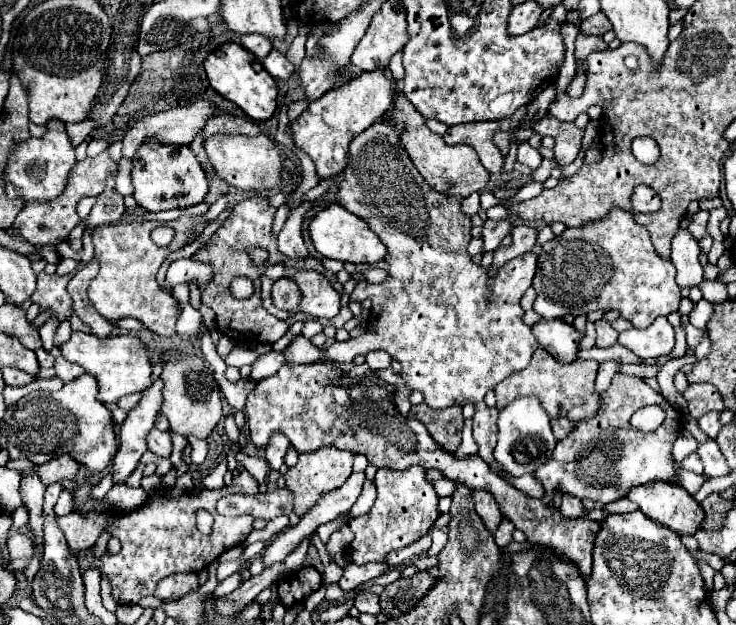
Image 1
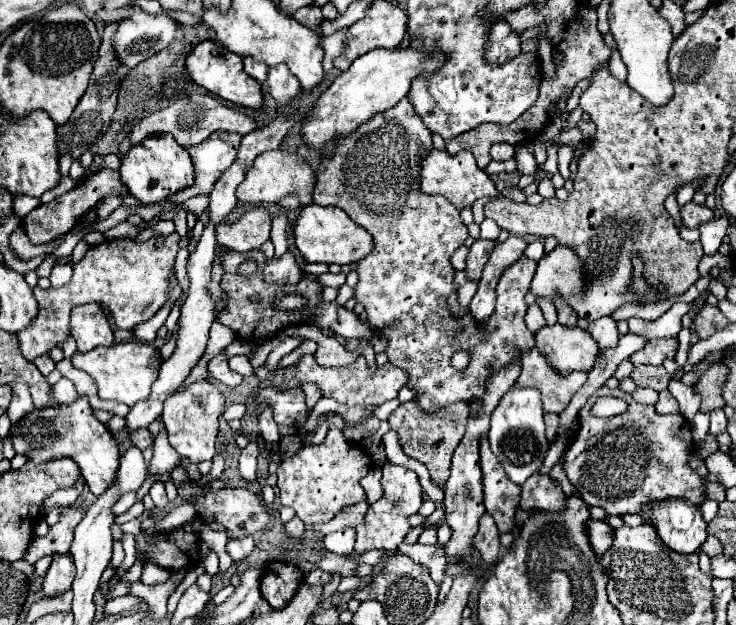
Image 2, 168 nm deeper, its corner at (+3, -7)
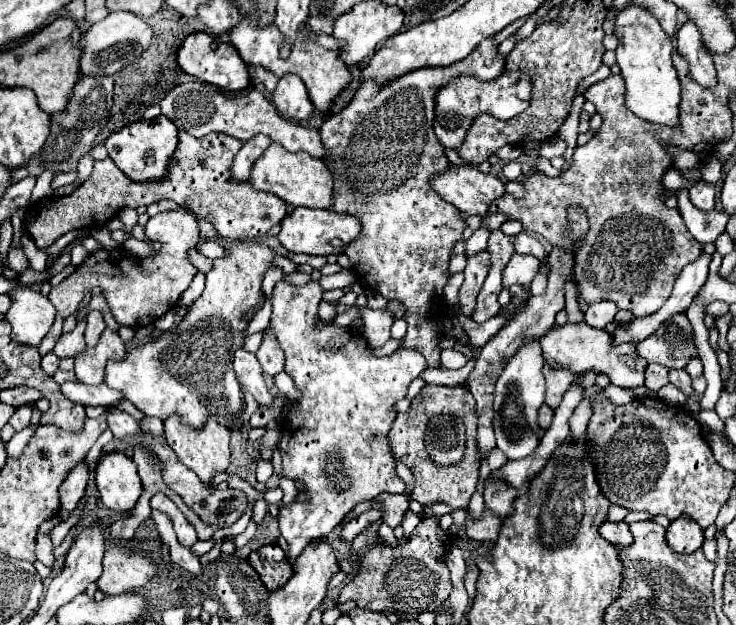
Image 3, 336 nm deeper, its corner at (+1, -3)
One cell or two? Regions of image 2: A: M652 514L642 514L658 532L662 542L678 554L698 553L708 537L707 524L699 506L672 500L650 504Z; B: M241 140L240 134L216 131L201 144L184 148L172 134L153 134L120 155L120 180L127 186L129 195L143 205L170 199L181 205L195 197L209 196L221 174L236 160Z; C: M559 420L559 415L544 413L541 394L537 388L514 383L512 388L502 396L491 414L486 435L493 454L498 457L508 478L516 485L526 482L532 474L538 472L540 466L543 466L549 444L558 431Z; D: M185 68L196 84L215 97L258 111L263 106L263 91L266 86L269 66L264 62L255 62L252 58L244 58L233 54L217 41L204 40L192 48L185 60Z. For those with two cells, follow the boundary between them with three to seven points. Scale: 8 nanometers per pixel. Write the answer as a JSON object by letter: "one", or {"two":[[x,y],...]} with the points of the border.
{"A":"one","B":{"two":[[186,148],[194,169],[193,179],[190,185],[179,189],[169,199]]},"C":{"two":[[545,413],[542,416],[544,435],[550,441]]},"D":{"two":[[243,59],[242,68],[263,86]]}}

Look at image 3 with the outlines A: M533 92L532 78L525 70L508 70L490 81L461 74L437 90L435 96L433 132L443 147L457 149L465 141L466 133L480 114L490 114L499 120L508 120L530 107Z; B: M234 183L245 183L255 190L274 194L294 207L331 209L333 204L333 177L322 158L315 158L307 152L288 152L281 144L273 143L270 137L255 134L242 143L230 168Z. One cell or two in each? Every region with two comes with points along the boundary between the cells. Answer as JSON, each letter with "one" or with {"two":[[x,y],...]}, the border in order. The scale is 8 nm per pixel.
{"A":"one","B":{"two":[[273,143],[251,165],[247,181]]}}

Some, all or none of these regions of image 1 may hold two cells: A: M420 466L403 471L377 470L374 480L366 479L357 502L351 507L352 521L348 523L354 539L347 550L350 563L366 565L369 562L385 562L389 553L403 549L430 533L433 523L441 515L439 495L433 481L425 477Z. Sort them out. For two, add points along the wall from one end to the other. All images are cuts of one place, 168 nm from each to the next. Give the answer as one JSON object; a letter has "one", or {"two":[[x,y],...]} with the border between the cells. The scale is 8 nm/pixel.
{"A":{"two":[[374,480],[373,482],[376,487],[374,502],[367,512],[352,518]]}}

